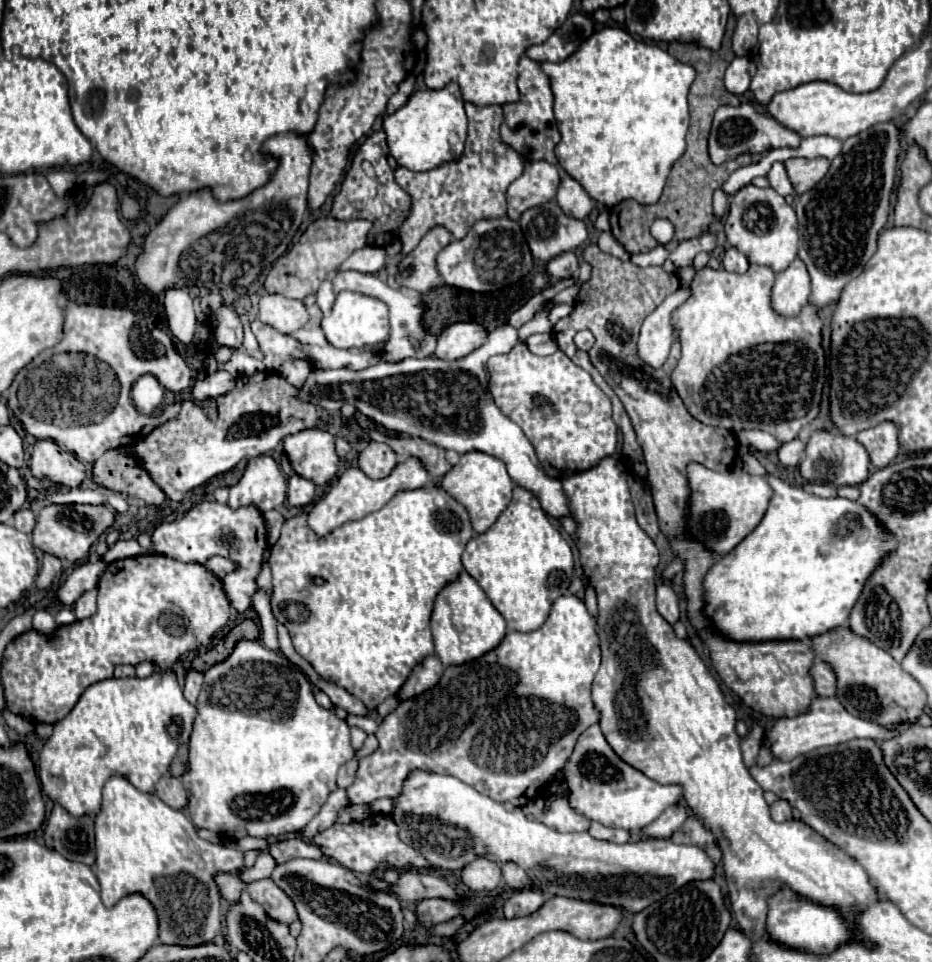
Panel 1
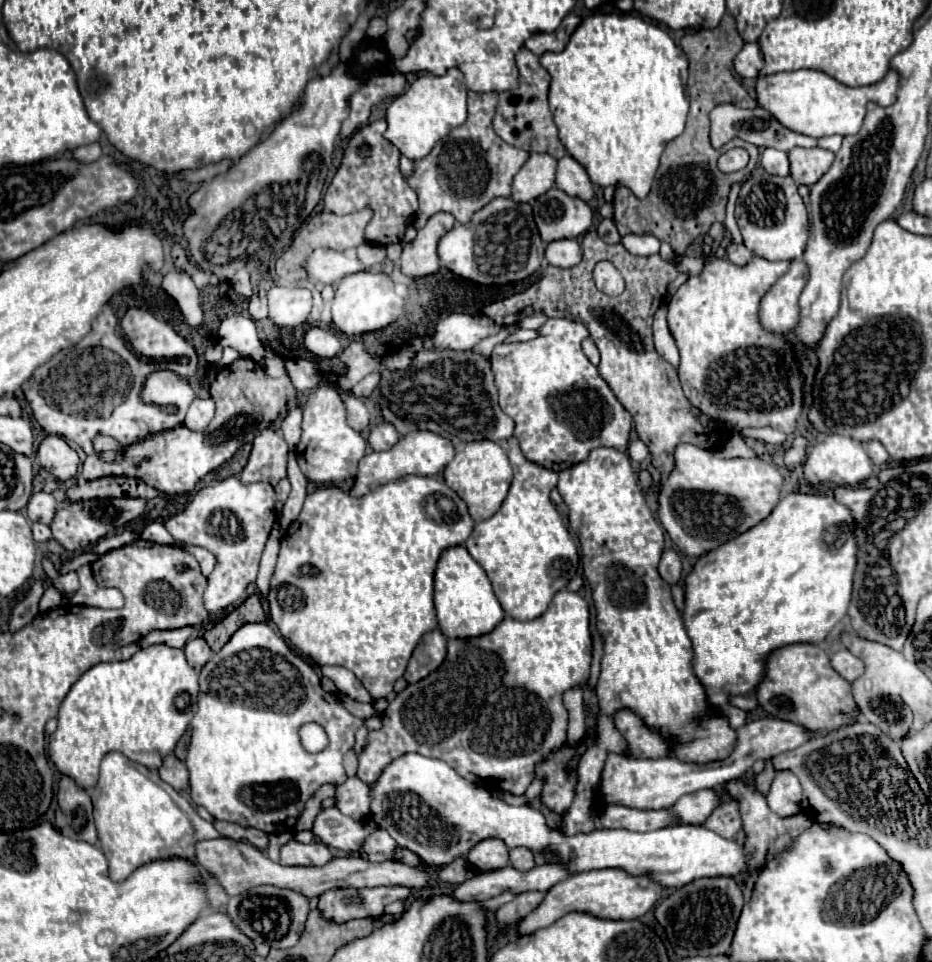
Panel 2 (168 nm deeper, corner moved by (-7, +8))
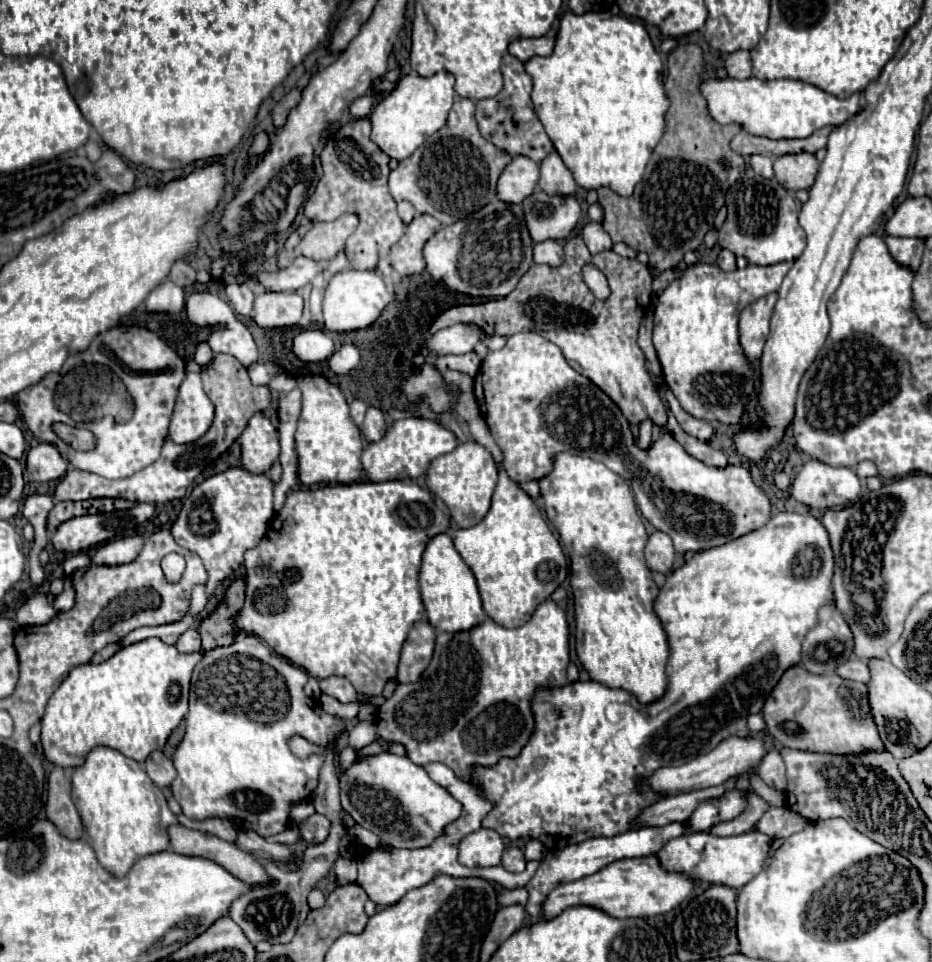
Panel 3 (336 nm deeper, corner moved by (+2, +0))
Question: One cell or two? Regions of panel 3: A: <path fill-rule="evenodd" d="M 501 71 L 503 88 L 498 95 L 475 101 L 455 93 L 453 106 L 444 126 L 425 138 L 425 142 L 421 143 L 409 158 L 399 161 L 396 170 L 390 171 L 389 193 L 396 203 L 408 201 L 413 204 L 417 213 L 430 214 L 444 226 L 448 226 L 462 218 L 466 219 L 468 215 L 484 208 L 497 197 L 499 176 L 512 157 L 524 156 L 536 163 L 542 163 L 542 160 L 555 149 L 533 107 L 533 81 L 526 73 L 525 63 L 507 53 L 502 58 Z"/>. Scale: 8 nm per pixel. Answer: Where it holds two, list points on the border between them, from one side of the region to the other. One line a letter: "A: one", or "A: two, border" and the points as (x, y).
A: two, border (475, 101), (474, 119), (477, 129), (484, 137), (497, 147), (503, 149), (511, 157)

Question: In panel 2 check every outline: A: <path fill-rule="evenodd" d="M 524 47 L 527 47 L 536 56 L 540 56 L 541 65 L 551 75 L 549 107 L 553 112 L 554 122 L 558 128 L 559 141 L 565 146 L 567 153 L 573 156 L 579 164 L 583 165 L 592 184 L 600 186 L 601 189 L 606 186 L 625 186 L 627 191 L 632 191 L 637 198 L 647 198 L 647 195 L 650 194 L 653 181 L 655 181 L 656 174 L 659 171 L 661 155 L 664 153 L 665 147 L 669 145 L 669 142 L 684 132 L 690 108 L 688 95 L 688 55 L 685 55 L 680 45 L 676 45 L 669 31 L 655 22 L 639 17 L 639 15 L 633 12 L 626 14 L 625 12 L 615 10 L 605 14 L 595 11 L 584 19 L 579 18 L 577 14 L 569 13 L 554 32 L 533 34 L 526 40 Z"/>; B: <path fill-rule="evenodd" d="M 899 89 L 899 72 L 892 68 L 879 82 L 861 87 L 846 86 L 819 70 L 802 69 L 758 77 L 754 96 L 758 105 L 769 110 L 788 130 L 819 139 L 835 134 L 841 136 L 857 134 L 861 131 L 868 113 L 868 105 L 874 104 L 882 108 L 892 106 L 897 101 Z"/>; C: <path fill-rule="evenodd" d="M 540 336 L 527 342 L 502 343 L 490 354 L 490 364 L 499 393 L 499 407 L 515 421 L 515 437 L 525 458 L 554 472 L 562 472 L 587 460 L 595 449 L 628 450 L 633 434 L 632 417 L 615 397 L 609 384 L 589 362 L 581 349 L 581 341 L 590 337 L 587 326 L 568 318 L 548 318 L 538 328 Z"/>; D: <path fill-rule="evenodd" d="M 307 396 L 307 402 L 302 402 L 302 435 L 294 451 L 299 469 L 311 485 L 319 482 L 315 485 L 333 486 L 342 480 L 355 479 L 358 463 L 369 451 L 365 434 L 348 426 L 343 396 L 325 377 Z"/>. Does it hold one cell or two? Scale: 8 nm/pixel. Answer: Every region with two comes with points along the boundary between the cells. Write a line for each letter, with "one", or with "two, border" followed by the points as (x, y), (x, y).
A: two, border (582, 19), (561, 51), (544, 52), (540, 57)
B: one
C: one
D: one

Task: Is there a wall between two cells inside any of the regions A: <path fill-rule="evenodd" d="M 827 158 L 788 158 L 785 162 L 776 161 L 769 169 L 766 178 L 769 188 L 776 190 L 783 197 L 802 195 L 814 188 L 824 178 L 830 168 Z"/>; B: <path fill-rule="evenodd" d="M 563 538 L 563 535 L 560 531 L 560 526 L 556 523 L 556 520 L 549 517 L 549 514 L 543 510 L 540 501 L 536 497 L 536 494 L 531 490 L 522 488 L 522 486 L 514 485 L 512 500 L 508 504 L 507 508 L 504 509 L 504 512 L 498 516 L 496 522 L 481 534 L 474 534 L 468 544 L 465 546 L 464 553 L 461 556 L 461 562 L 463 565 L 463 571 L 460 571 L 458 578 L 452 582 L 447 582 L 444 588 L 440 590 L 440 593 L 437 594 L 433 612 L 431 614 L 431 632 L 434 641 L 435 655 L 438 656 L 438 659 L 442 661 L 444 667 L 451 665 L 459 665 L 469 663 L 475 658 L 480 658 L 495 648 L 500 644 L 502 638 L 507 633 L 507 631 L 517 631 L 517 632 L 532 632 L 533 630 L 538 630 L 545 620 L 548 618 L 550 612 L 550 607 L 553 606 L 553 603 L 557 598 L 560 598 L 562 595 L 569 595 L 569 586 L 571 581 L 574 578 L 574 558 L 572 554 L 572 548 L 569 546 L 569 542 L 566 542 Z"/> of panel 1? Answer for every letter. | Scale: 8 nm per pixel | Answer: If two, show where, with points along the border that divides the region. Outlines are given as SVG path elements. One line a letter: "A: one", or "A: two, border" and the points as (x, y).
A: two, border (783, 163), (789, 182), (797, 194)
B: two, border (463, 571), (477, 583), (493, 607), (503, 617), (507, 630)

